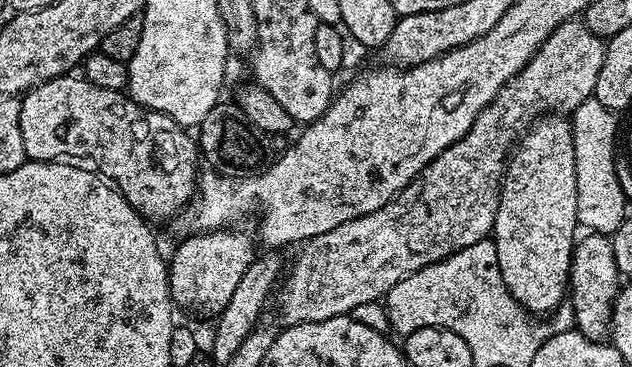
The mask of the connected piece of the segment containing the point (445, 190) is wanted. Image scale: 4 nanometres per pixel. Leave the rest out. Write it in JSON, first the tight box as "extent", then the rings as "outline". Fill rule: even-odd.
{"extent":[277,19,606,324],"outline":[[[572,19],[561,23],[561,27],[557,27],[553,35],[545,39],[545,43],[541,43],[523,70],[509,79],[505,87],[501,87],[493,103],[486,105],[476,115],[473,127],[469,127],[467,134],[441,151],[441,155],[425,166],[392,201],[369,215],[361,215],[349,223],[341,223],[341,227],[333,227],[333,231],[325,231],[325,235],[317,235],[298,250],[300,253],[295,261],[295,270],[286,274],[277,293],[282,324],[317,323],[354,314],[358,305],[371,305],[378,297],[379,300],[386,298],[387,293],[401,283],[401,279],[409,279],[409,275],[421,271],[421,267],[437,263],[484,240],[495,228],[503,170],[507,167],[507,159],[517,138],[540,117],[547,114],[571,115],[581,103],[591,99],[597,87],[597,75],[601,75],[606,50],[604,38],[593,35],[583,20]]]}

